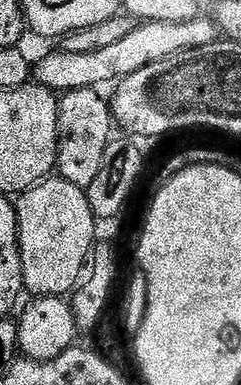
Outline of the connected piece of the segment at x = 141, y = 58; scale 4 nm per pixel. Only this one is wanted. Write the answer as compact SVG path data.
M199 16L186 23L156 23L147 21L137 25L132 33L122 38L115 45L92 51L89 54L72 54L55 50L46 55L32 70L33 79L53 92L67 92L72 89L100 88L102 84L115 83L131 76L136 70L151 65L152 62L174 56L185 49L198 49L212 45L221 39L222 32L213 18Z

